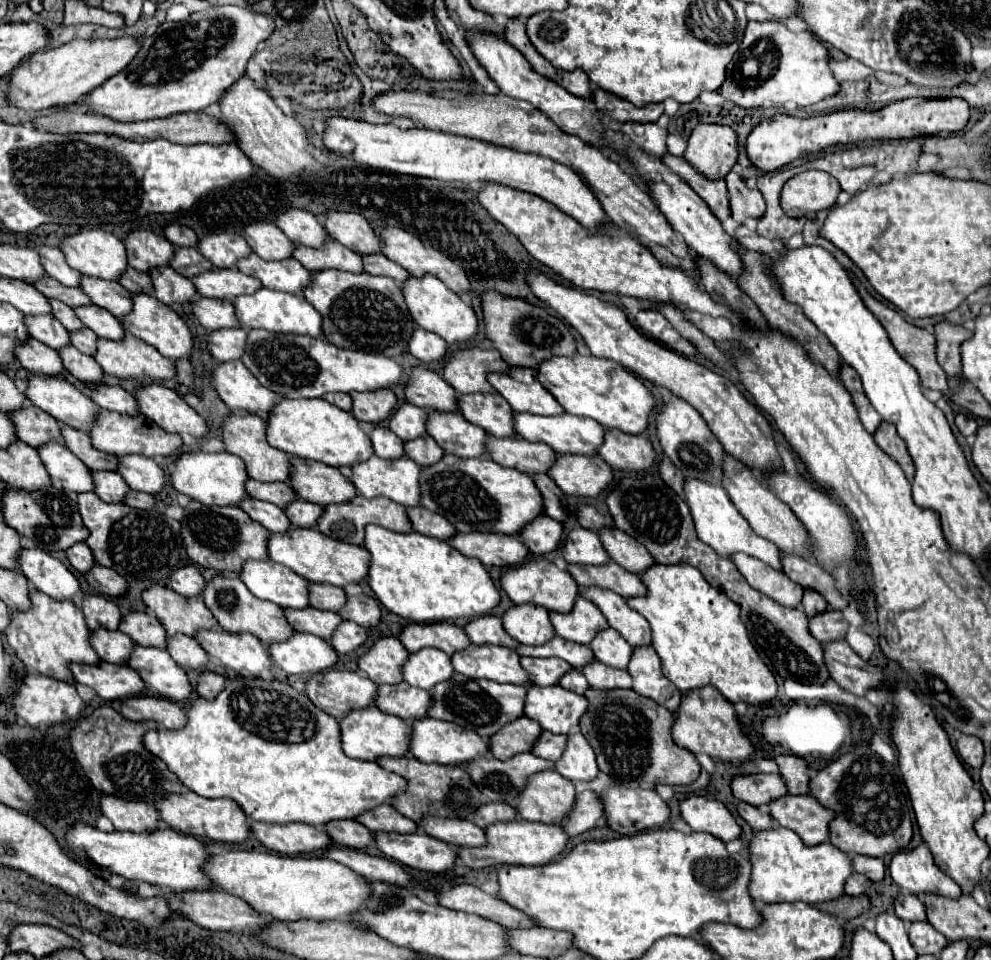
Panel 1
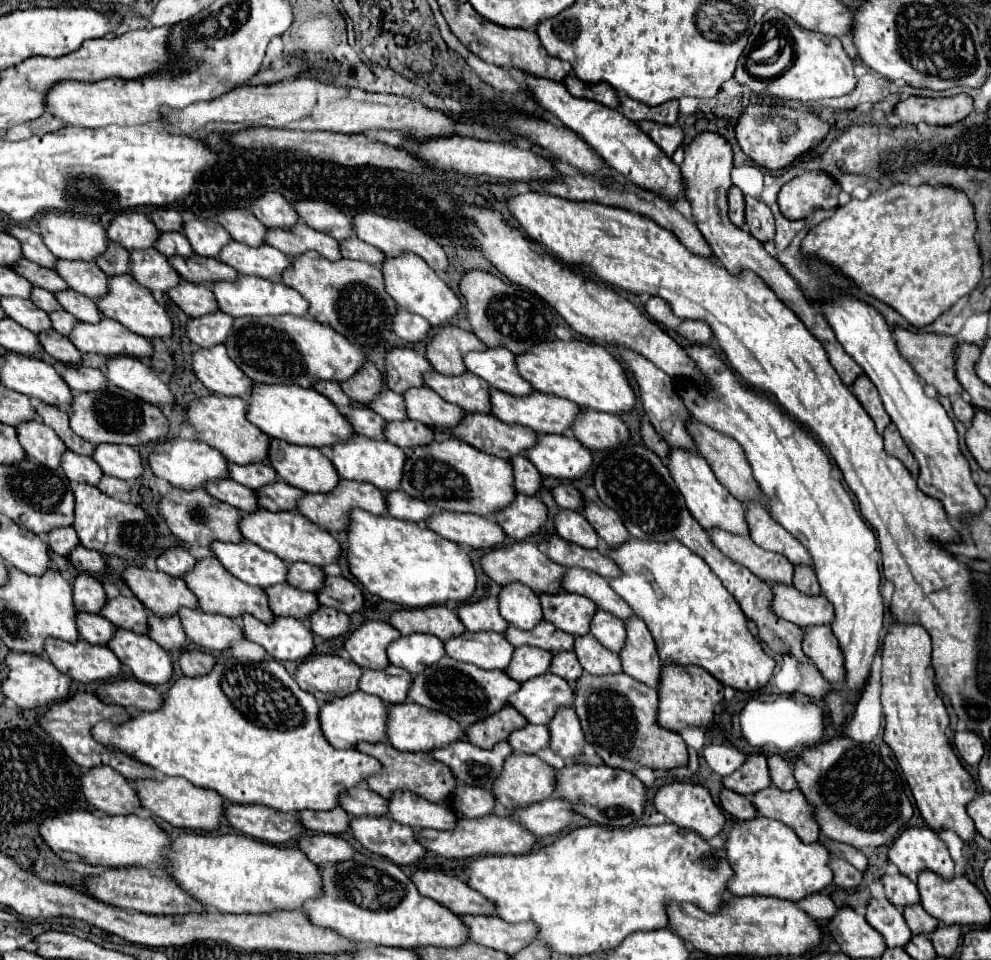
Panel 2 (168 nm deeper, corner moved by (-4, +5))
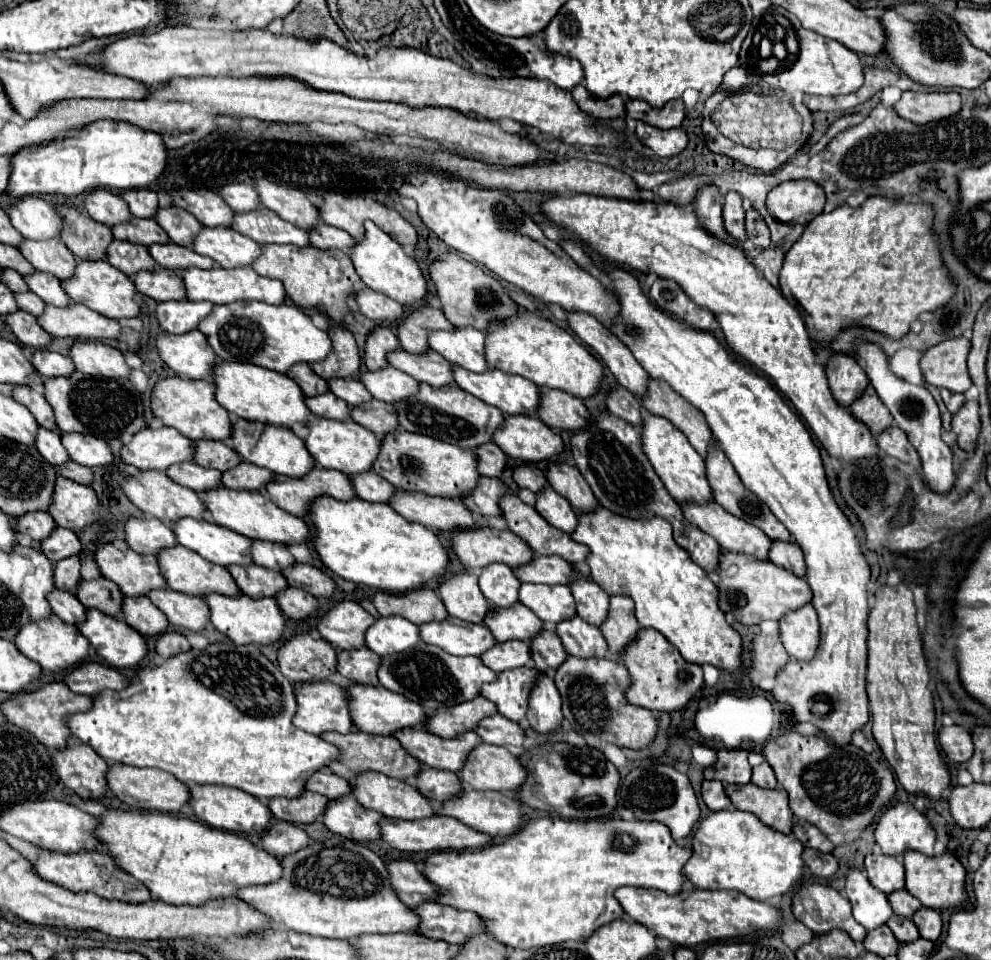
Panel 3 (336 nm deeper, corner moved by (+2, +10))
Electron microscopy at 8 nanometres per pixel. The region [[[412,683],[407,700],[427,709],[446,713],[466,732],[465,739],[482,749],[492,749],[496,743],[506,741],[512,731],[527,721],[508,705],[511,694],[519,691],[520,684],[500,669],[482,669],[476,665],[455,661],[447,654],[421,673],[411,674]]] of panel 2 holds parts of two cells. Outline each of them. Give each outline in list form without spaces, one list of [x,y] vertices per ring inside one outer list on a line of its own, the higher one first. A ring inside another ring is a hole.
[[[447,654],[439,658],[434,665],[428,666],[421,673],[411,674],[412,683],[407,693],[407,700],[427,709],[446,713],[462,726],[464,731],[479,720],[486,720],[493,713],[508,705],[511,694],[519,691],[520,684],[500,669],[482,669],[476,665],[455,661]]]
[[[504,705],[486,720],[479,720],[467,727],[465,739],[482,749],[492,749],[496,743],[506,741],[512,731],[520,729],[527,721],[515,708]]]

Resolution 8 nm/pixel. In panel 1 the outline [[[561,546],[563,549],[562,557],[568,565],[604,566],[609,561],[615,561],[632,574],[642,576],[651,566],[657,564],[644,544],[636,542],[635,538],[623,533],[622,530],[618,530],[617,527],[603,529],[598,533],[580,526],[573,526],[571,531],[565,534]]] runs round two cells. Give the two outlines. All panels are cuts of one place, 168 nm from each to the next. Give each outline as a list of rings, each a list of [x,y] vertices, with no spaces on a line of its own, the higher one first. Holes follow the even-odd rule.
[[[573,526],[562,541],[562,557],[568,565],[604,566],[612,558],[599,539],[599,533]]]
[[[617,527],[600,530],[599,539],[612,561],[632,574],[642,576],[651,566],[657,564],[644,544],[636,542],[635,538],[618,530]]]

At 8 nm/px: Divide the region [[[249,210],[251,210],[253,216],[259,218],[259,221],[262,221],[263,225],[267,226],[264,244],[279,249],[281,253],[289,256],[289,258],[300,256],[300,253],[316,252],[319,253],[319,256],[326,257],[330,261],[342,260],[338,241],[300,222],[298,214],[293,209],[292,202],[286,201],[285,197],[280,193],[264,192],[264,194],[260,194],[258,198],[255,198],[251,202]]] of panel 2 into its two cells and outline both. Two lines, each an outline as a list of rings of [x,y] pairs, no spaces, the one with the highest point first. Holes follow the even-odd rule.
[[[264,192],[251,202],[249,208],[253,216],[259,218],[267,228],[292,229],[300,222],[292,202],[277,192]]]
[[[298,222],[294,228],[286,230],[267,228],[264,244],[279,249],[289,258],[300,256],[300,253],[316,252],[330,261],[342,260],[338,241],[335,238],[315,231],[303,222]]]

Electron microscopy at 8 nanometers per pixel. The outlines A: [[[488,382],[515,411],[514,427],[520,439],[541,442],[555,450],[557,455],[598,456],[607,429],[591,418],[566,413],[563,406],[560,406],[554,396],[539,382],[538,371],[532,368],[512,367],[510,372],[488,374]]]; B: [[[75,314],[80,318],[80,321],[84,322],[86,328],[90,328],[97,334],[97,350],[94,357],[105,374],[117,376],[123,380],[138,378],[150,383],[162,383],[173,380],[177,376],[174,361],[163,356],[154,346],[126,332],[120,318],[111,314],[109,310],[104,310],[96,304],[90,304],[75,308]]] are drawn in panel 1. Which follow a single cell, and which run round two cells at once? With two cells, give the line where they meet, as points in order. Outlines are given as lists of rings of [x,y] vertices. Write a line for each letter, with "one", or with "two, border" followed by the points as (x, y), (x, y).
A: two, border (515, 413), (527, 412), (539, 415), (566, 413)
B: two, border (126, 332), (117, 340), (104, 337), (98, 338)

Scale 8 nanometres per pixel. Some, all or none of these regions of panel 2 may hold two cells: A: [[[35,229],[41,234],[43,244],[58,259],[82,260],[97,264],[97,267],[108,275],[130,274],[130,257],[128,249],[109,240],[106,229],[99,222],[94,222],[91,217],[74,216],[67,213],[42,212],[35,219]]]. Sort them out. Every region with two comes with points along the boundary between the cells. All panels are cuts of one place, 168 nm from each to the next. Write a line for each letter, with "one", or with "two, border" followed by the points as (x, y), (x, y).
A: two, border (110, 241), (106, 245), (106, 249), (92, 262)

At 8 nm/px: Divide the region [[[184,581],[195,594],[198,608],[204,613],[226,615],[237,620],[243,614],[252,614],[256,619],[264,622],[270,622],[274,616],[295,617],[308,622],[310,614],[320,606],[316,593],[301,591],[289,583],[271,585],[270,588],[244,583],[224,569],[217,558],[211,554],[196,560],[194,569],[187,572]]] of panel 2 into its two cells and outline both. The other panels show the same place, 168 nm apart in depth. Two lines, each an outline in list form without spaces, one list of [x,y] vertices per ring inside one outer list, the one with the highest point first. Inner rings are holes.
[[[211,554],[196,560],[194,569],[187,572],[184,581],[190,591],[195,594],[198,608],[202,609],[204,613],[226,615],[226,617],[237,620],[243,614],[252,614],[256,619],[264,622],[270,622],[274,617],[264,588],[240,581],[224,569],[217,558]]]
[[[289,583],[271,585],[264,590],[274,616],[295,617],[308,622],[310,614],[320,606],[316,593],[301,591]]]

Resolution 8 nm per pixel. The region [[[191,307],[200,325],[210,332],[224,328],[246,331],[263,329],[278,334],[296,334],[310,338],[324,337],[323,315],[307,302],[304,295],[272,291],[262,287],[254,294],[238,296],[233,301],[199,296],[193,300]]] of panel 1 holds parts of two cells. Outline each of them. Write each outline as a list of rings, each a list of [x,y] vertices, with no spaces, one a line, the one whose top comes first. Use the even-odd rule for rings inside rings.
[[[262,287],[254,294],[234,298],[233,305],[242,329],[246,331],[263,329],[278,334],[296,334],[310,338],[324,337],[323,315],[307,302],[304,295],[272,291]]]
[[[199,296],[193,300],[191,307],[200,325],[203,325],[210,332],[224,328],[242,329],[242,324],[231,300]]]

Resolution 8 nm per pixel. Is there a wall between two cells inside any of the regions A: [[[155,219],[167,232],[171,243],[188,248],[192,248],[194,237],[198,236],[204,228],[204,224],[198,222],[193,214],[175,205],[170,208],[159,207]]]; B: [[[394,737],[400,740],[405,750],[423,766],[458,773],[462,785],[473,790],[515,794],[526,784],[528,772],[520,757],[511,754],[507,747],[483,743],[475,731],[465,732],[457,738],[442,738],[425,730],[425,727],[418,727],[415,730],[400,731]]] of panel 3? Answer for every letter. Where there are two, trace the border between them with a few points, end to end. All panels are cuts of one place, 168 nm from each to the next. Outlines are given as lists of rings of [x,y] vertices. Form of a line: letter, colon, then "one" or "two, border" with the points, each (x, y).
A: one
B: two, border (483, 744), (477, 745), (471, 751), (459, 774)

